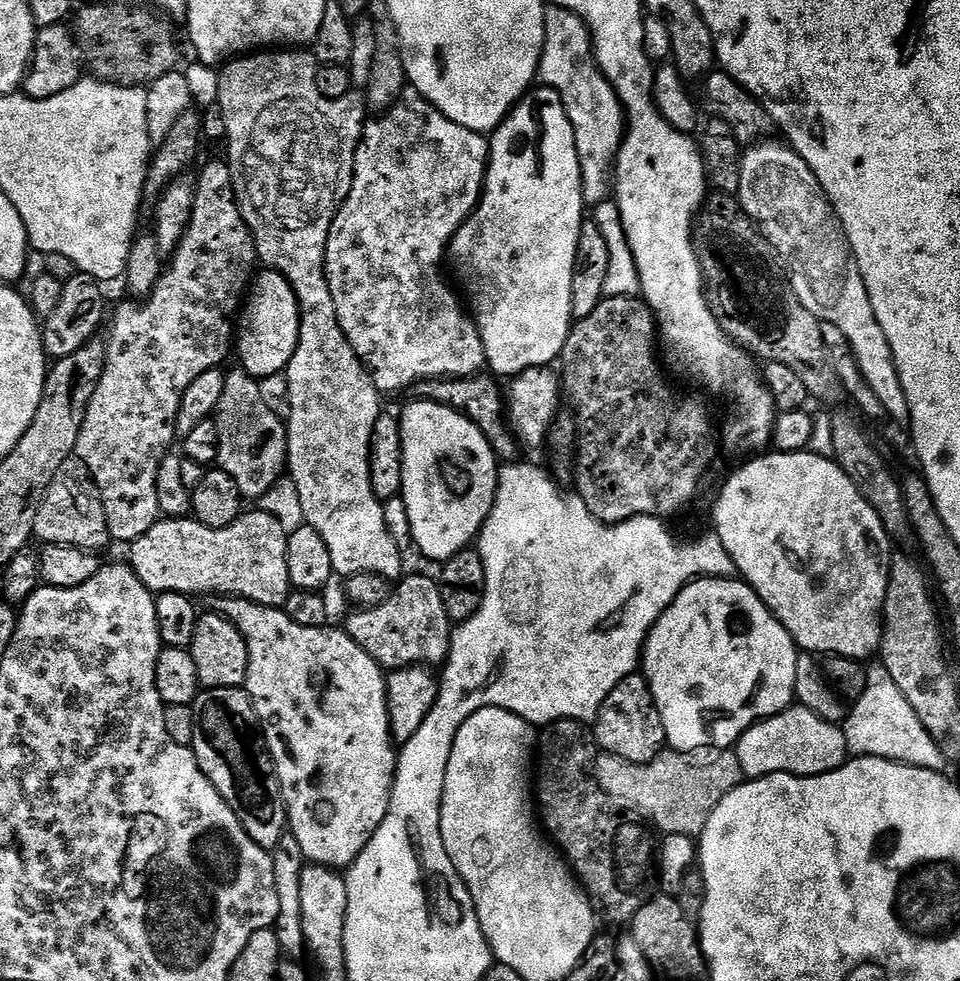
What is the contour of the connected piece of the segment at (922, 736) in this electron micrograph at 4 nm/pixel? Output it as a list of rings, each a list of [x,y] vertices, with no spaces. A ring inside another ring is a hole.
[[[876,662],[868,668],[868,685],[861,696],[855,697],[842,727],[846,734],[848,751],[853,757],[877,756],[883,760],[899,760],[918,768],[936,768],[938,741],[931,736],[914,706],[902,694],[894,678]]]

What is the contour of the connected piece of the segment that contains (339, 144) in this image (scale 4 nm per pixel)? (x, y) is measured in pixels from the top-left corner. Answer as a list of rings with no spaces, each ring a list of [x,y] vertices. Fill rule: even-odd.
[[[260,50],[255,54],[245,54],[239,58],[233,58],[223,65],[224,73],[220,76],[220,104],[219,111],[223,112],[224,120],[228,124],[228,134],[226,145],[228,144],[228,153],[226,159],[228,165],[232,168],[232,183],[236,189],[236,200],[240,203],[240,212],[247,222],[248,228],[252,231],[252,238],[256,242],[257,253],[262,257],[269,269],[282,273],[292,284],[296,291],[296,297],[300,303],[300,344],[294,350],[294,358],[288,364],[286,375],[289,382],[288,403],[292,407],[292,412],[286,419],[288,429],[288,462],[287,471],[290,473],[290,479],[296,484],[298,494],[301,495],[302,510],[304,519],[309,526],[318,530],[322,538],[327,543],[332,558],[333,569],[340,570],[344,568],[343,575],[350,577],[355,572],[373,572],[382,574],[393,582],[399,581],[405,575],[404,556],[405,553],[398,546],[398,542],[392,536],[392,529],[387,522],[387,516],[384,513],[384,504],[374,494],[372,485],[372,435],[376,429],[378,418],[382,414],[380,408],[380,399],[382,393],[376,387],[371,375],[364,363],[356,357],[356,352],[350,346],[342,326],[338,322],[338,314],[334,310],[334,298],[330,294],[328,278],[324,274],[324,259],[328,249],[328,235],[332,229],[332,223],[336,221],[336,216],[340,212],[340,207],[344,205],[344,200],[350,194],[352,189],[352,179],[356,173],[356,147],[360,144],[361,132],[364,131],[366,123],[366,108],[363,103],[356,104],[352,112],[347,108],[344,100],[331,100],[318,90],[318,74],[321,65],[318,63],[315,55],[308,50]]]

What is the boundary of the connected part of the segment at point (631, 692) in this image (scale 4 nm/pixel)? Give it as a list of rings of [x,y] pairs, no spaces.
[[[630,675],[622,682],[618,682],[618,686],[614,686],[606,702],[602,702],[600,712],[595,718],[594,735],[597,745],[603,751],[618,758],[626,758],[626,762],[631,764],[649,764],[665,751],[664,723],[643,675]]]

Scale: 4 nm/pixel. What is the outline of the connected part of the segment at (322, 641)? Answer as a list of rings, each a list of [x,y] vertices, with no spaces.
[[[220,598],[217,601],[217,604],[214,604],[215,611],[240,628],[248,647],[246,691],[248,697],[252,699],[252,703],[256,705],[259,719],[266,722],[266,747],[272,757],[273,764],[276,766],[276,777],[280,780],[284,801],[288,807],[290,835],[298,838],[298,846],[302,846],[305,861],[326,865],[328,868],[337,870],[347,870],[360,857],[362,850],[378,830],[378,826],[382,826],[392,801],[392,784],[396,781],[398,748],[392,738],[392,726],[388,717],[388,682],[385,669],[380,667],[374,657],[366,654],[366,650],[362,650],[362,646],[358,646],[358,642],[351,640],[347,631],[340,629],[339,632],[335,626],[304,628],[298,622],[291,620],[287,611],[280,608],[267,608],[265,604],[256,604],[253,600]]]

